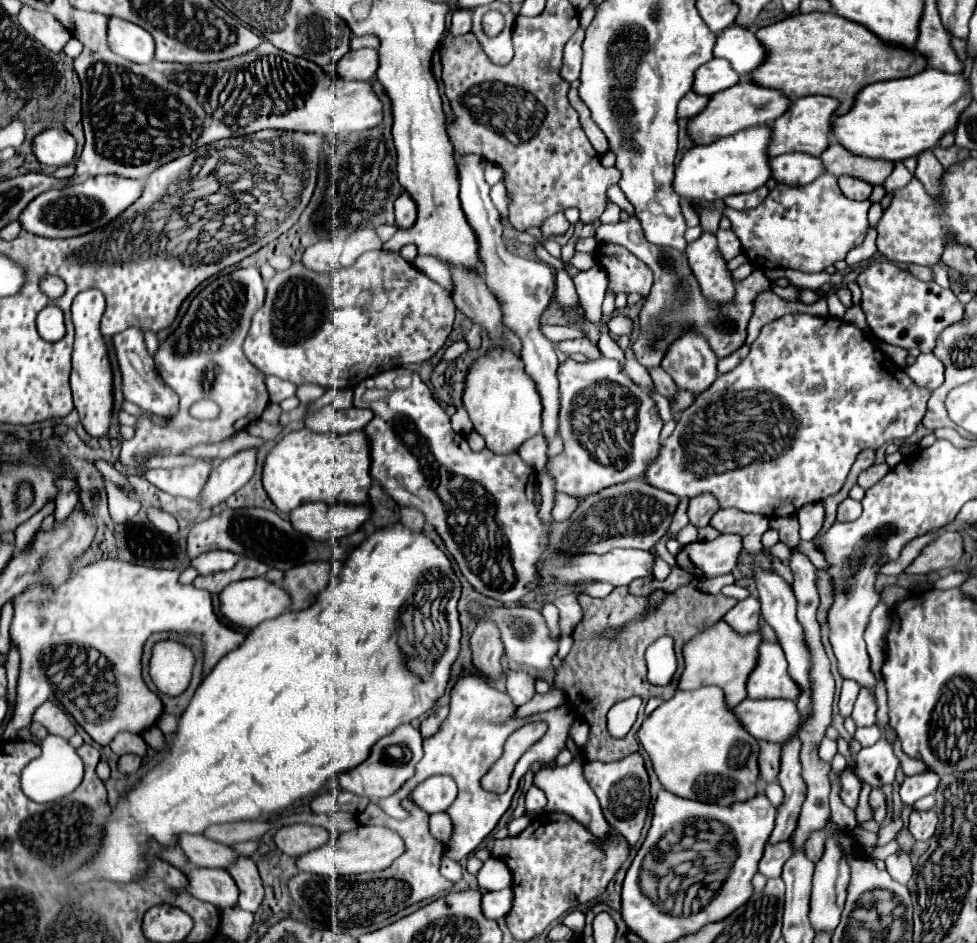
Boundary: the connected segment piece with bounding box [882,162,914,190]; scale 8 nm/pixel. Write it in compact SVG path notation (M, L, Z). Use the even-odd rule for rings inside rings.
M896 162L894 172L890 174L890 178L888 178L882 186L884 186L884 188L888 188L888 190L898 190L898 188L906 186L912 178L914 178L914 174L912 174L912 172L908 172L908 170L904 168L904 164L902 164L902 162Z

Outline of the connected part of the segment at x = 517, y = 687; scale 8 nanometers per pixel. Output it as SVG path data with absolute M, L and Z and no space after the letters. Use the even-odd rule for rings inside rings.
M512 670L506 672L506 692L510 694L516 706L522 706L532 700L532 696L536 694L534 684L536 678L530 676L528 672L512 672Z

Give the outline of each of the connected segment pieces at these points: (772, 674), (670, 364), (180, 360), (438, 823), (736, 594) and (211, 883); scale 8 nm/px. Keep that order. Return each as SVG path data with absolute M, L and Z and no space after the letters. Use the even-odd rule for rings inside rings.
M762 642L760 652L762 652L762 656L758 658L758 664L746 684L748 698L754 698L754 700L762 700L762 698L796 700L800 696L802 688L788 674L788 662L782 652L782 646Z
M686 328L682 338L670 344L660 366L672 376L678 388L700 394L718 378L716 362L718 358L710 344L706 344L706 338L700 332Z
M250 266L250 268L238 268L230 274L218 276L216 280L212 280L208 286L204 286L194 296L194 300L190 302L178 328L172 330L172 334L168 334L164 340L160 340L160 346L154 354L154 364L156 364L158 374L180 396L180 408L178 408L176 416L166 420L166 426L158 426L156 422L152 422L152 414L142 410L142 414L136 416L134 436L130 440L116 440L116 444L120 446L120 460L124 464L138 464L142 458L152 456L152 454L180 454L182 450L186 450L198 442L220 442L240 430L244 430L250 422L260 418L260 414L264 412L264 408L268 404L264 374L246 360L246 356L242 352L242 344L248 334L254 312L264 304L264 292L266 292L264 280L262 280L258 268ZM202 398L214 400L220 406L220 416L216 420L196 420L188 414L190 406Z
M446 812L430 816L430 834L434 838L438 838L440 842L448 844L450 836L452 836L452 830L454 830L454 826L452 826L452 820L450 820L450 816Z
M738 584L724 586L724 588L722 588L722 594L726 594L726 596L732 596L732 598L736 598L736 600L744 600L744 598L748 598L748 596L750 596L750 592L748 592L746 588L738 586Z
M194 868L188 880L190 880L188 892L192 892L198 900L214 904L218 910L234 908L238 902L240 890L228 870Z

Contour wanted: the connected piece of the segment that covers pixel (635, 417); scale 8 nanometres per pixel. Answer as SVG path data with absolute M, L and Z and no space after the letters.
M600 356L598 360L588 360L584 364L568 358L558 368L558 380L560 380L560 436L564 438L564 452L548 462L550 474L556 480L556 490L570 496L590 496L608 486L644 476L644 470L650 464L650 460L658 456L662 430L662 418L646 390L636 386L622 372L618 360L606 356Z

